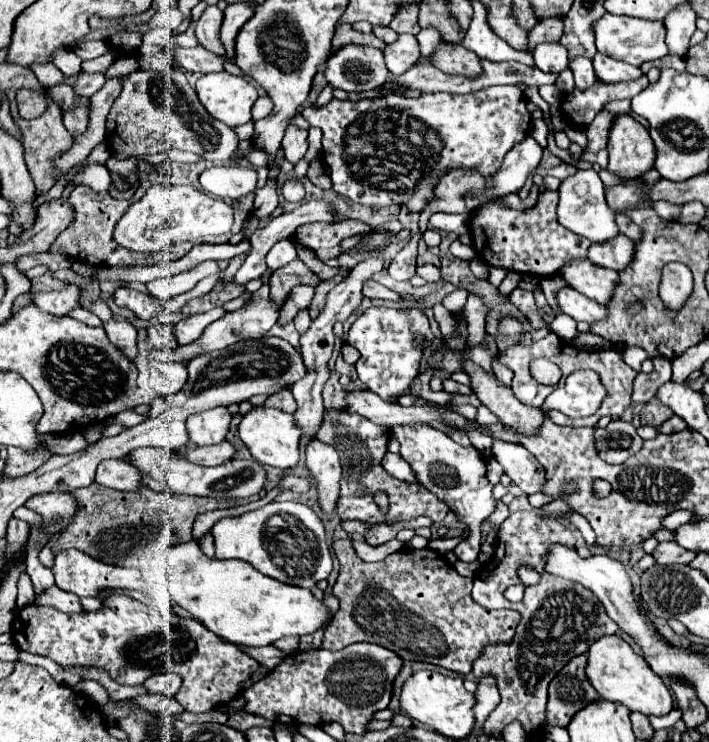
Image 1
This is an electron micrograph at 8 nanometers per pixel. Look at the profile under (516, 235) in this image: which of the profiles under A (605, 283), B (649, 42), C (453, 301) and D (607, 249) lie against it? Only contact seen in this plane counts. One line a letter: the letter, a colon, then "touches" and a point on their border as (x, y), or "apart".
A: touches (570, 262)
B: apart
C: apart
D: touches (588, 250)

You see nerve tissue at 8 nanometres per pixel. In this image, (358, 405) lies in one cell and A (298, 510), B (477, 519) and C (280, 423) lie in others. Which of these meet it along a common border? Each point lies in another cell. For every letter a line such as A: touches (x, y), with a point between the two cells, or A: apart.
A: apart
B: touches (408, 424)
C: apart

